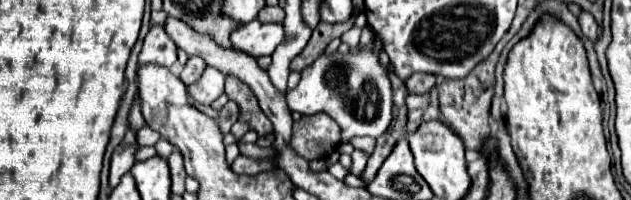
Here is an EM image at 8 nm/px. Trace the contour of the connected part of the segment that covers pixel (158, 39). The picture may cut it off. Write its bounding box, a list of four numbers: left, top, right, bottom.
[139,24,177,68]

